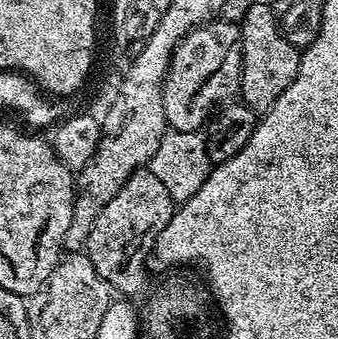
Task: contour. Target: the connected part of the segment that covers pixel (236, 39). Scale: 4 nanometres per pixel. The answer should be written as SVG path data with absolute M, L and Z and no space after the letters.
M214 20L196 27L175 48L173 58L169 61L169 74L165 78L165 86L161 90L165 124L170 130L185 133L200 131L210 115L238 93L241 84L241 28L236 21L221 21Z

